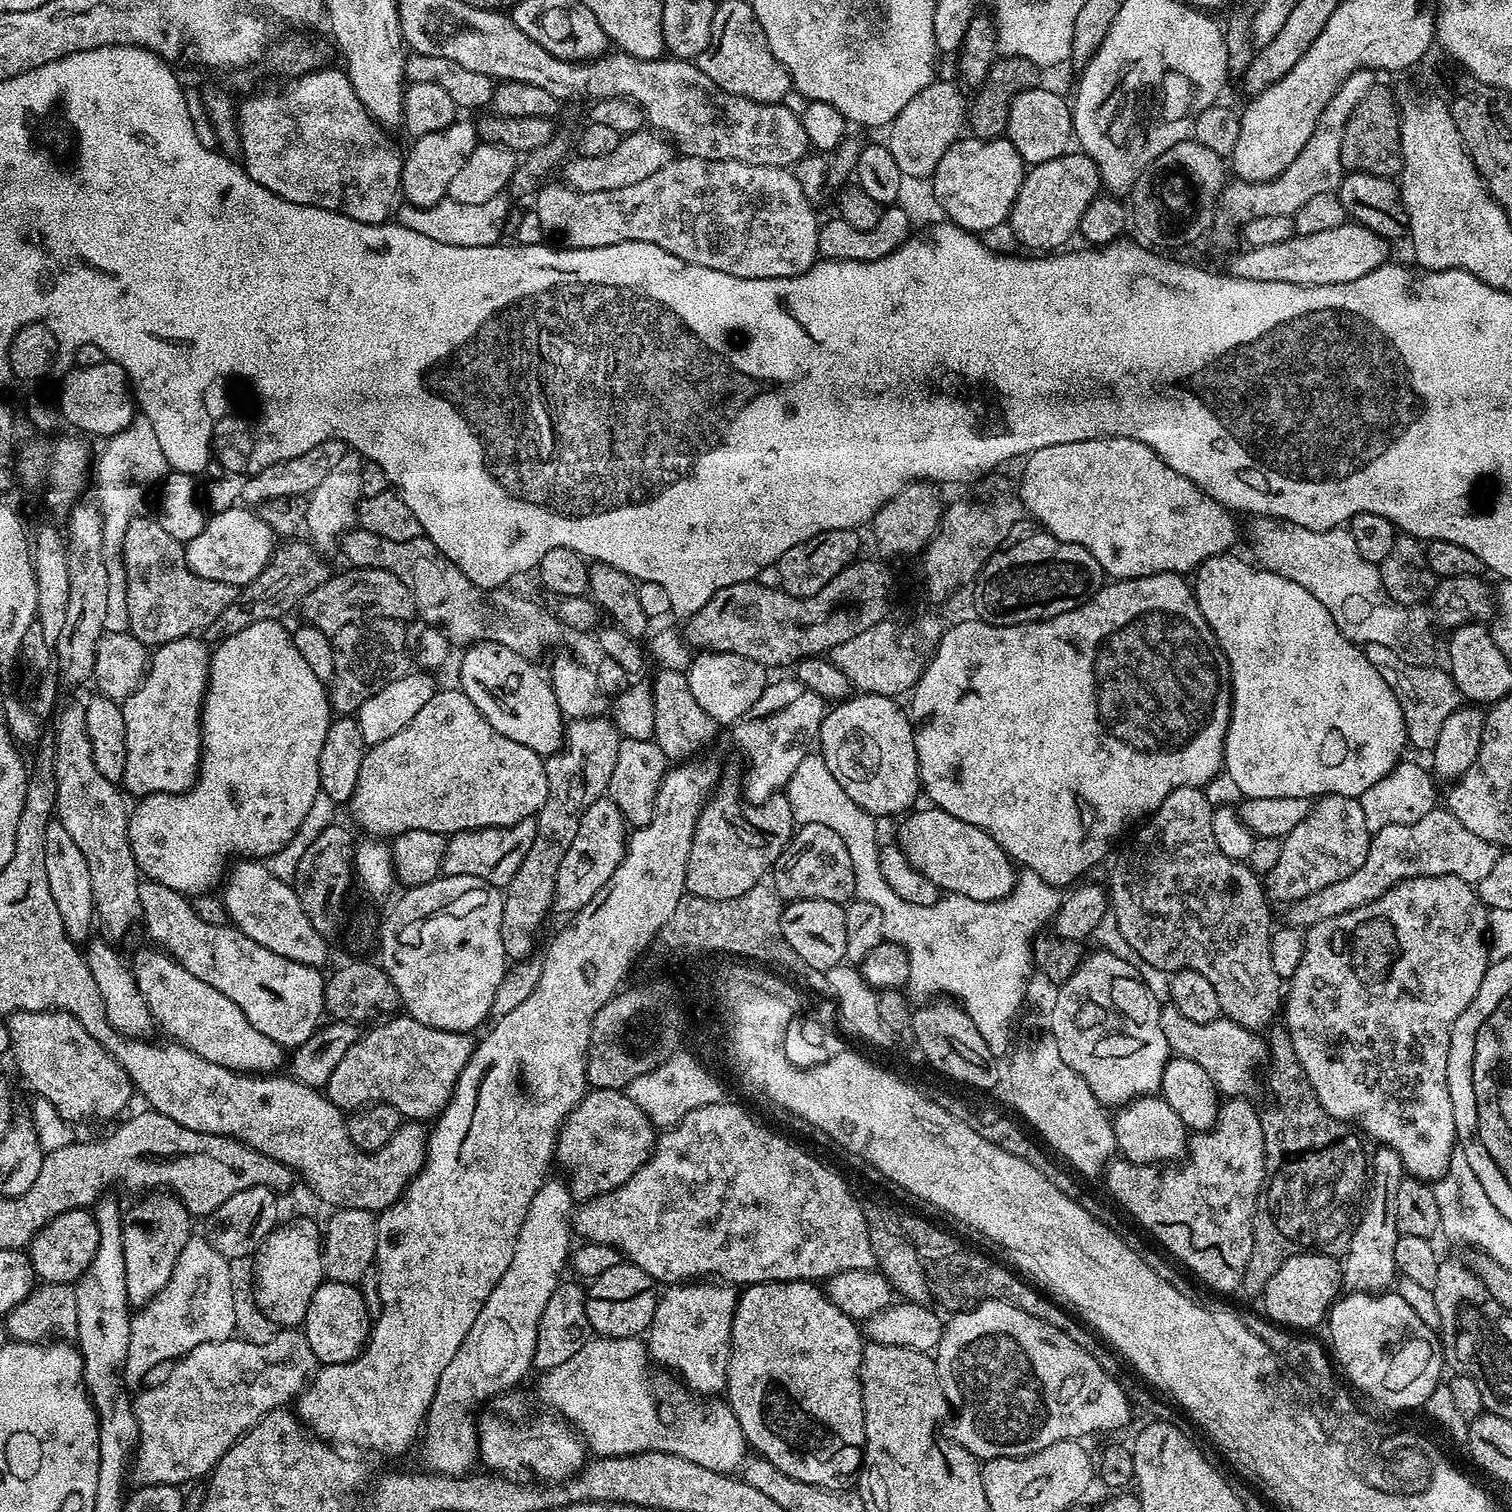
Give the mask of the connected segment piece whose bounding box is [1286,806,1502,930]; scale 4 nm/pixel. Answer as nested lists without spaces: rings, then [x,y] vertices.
[[[1437,806],[1430,810],[1430,814],[1418,818],[1418,822],[1386,826],[1375,832],[1366,850],[1366,862],[1358,866],[1350,878],[1342,878],[1342,882],[1322,886],[1322,890],[1314,890],[1314,894],[1291,901],[1287,905],[1286,924],[1290,928],[1307,930],[1318,922],[1326,922],[1326,918],[1334,918],[1334,914],[1358,910],[1358,906],[1374,902],[1386,894],[1386,890],[1393,888],[1398,881],[1415,876],[1457,876],[1476,886],[1482,878],[1486,878],[1486,874],[1490,874],[1490,870],[1494,870],[1494,862],[1498,862],[1501,854],[1501,849],[1495,844],[1466,830],[1466,826],[1462,826],[1462,822],[1458,822],[1447,807]]]

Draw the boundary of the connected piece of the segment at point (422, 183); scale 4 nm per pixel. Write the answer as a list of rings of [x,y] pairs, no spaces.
[[[457,118],[454,123],[434,134],[422,134],[411,141],[412,149],[403,153],[404,165],[400,175],[403,199],[416,208],[430,208],[447,197],[454,174],[462,170],[462,162],[474,154],[477,146],[476,126],[471,119]]]

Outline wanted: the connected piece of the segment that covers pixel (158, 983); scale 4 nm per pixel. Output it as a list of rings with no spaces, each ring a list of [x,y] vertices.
[[[152,951],[156,952],[150,953],[145,960],[134,964],[134,975],[138,982],[138,990],[142,990],[142,998],[146,998],[146,1006],[150,1010],[153,1021],[159,1027],[161,1024],[173,1036],[171,1039],[175,1043],[206,1058],[206,1062],[214,1062],[218,1066],[241,1074],[272,1074],[279,1069],[276,1067],[283,1060],[285,1063],[285,1049],[270,1038],[266,1038],[266,1034],[262,1034],[262,1030],[254,1030],[254,1026],[250,1026],[246,1014],[242,1014],[242,1010],[238,1010],[238,1006],[234,1006],[234,1002],[230,1002],[230,998],[226,998],[226,994],[222,994],[222,990],[214,990],[214,986],[202,982],[202,978],[194,978],[194,974],[190,974],[190,970],[183,968],[178,961],[173,960],[163,951]]]

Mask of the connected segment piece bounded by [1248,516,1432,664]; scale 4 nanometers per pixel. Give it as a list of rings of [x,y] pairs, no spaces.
[[[1261,516],[1251,523],[1248,544],[1256,555],[1255,563],[1265,572],[1273,572],[1282,578],[1290,578],[1290,582],[1298,582],[1298,586],[1306,586],[1306,590],[1330,610],[1330,618],[1334,618],[1345,638],[1361,646],[1386,646],[1399,652],[1401,658],[1411,664],[1431,661],[1429,617],[1424,617],[1419,607],[1394,604],[1384,595],[1379,567],[1366,562],[1366,558],[1358,554],[1347,527],[1319,532],[1270,516]]]

